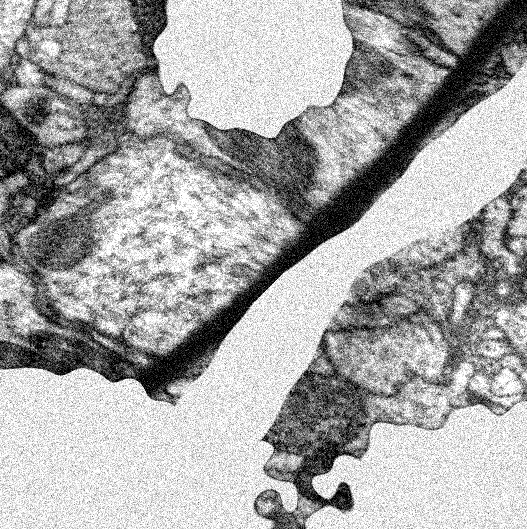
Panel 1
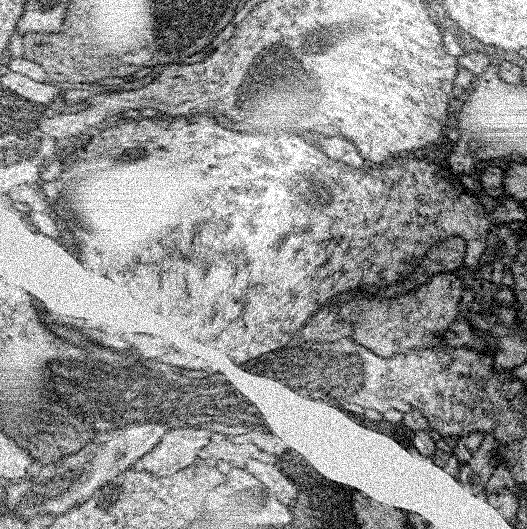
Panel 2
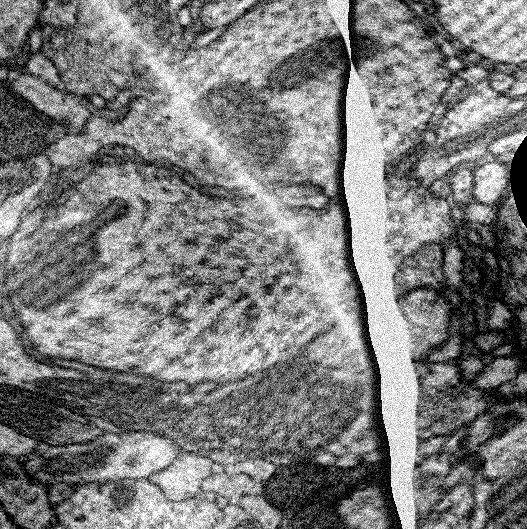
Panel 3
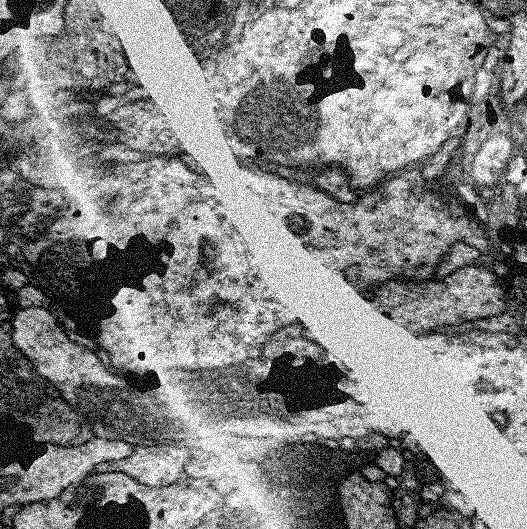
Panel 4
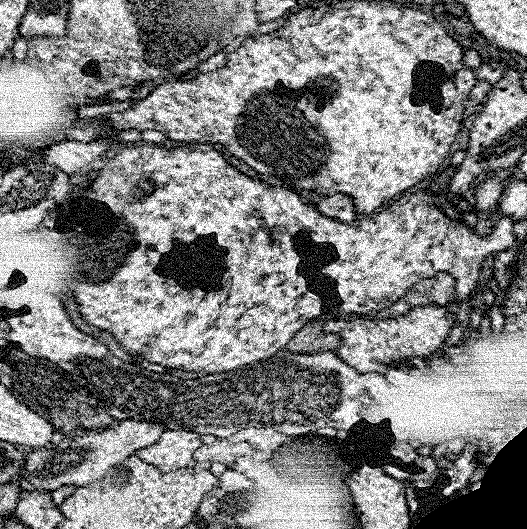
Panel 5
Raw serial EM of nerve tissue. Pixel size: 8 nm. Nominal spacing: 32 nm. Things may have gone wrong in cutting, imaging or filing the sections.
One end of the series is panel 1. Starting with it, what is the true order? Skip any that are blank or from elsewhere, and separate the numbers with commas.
1, 3, 2, 5, 4

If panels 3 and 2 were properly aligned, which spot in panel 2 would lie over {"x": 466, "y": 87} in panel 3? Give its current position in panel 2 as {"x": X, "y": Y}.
{"x": 472, "y": 77}

